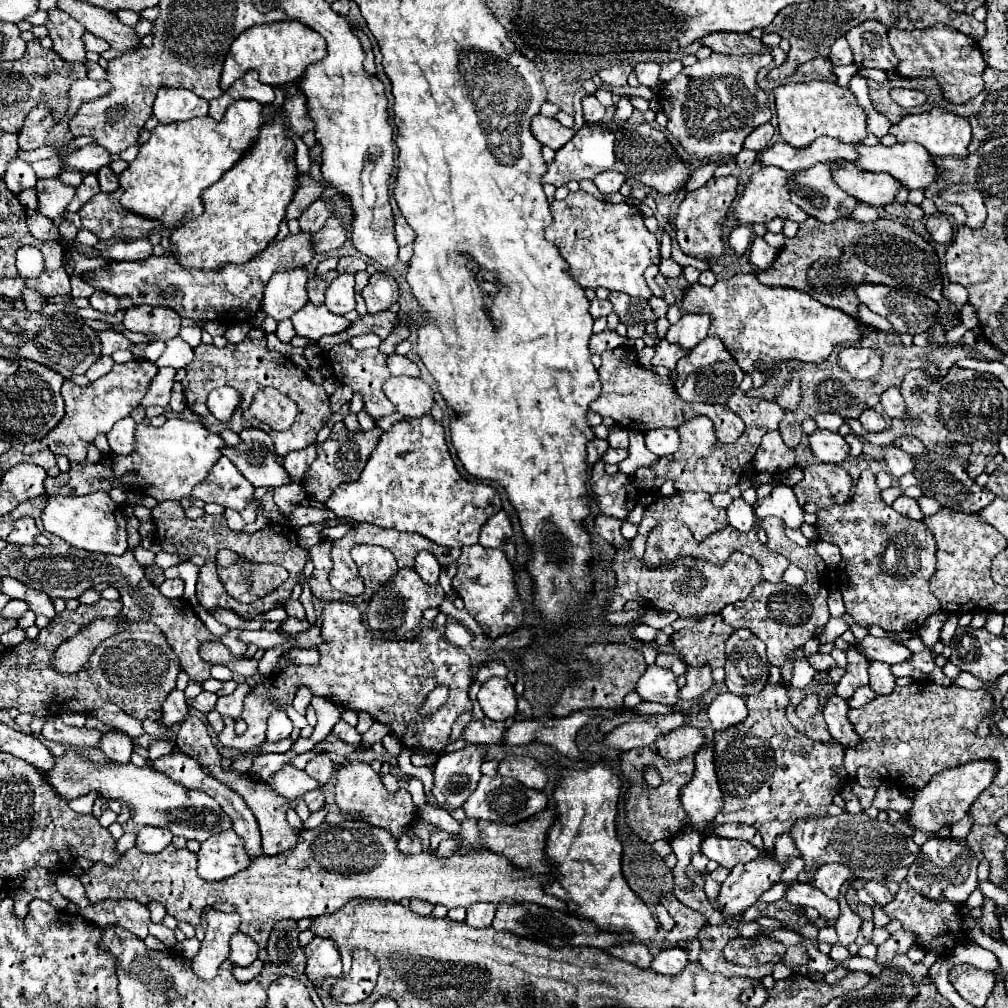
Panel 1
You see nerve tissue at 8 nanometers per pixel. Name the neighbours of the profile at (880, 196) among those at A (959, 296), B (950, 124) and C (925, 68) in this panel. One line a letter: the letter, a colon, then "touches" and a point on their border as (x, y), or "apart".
A: apart
B: apart
C: apart

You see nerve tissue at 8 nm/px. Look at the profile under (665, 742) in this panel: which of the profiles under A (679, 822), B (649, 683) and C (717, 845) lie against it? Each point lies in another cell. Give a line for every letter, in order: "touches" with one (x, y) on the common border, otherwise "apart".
A: touches (673, 760)
B: apart
C: apart

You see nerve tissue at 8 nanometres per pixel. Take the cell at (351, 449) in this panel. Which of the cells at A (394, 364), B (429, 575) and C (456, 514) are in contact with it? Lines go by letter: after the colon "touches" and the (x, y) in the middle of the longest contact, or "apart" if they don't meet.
A: apart
B: apart
C: touches (361, 472)

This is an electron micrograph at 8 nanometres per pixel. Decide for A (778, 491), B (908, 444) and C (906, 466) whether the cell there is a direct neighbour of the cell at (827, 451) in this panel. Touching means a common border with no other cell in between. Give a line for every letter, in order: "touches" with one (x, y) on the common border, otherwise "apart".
A: apart
B: apart
C: apart

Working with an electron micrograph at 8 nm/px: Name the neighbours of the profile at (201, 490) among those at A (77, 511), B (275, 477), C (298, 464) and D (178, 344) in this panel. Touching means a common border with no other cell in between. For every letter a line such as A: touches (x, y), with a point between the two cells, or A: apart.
A: apart
B: touches (238, 471)
C: apart
D: apart

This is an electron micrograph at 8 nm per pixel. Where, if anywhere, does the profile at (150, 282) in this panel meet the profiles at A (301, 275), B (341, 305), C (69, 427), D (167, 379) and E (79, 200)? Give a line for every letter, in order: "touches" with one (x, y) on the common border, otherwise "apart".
A: touches (271, 277)
B: apart
C: apart
D: apart
E: apart

